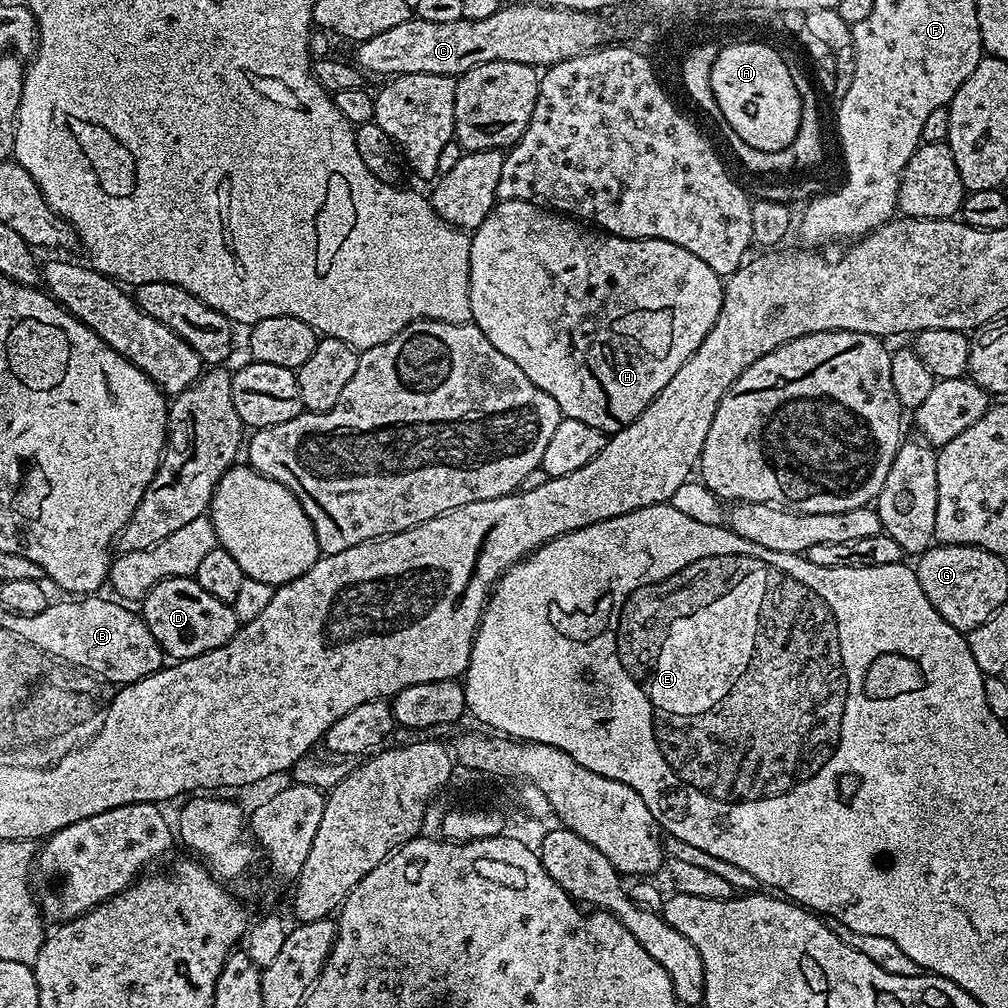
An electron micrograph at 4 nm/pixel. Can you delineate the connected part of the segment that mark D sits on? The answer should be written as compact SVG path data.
M175 576L159 580L142 601L142 615L150 634L164 651L165 657L173 661L189 660L198 654L218 650L218 646L228 644L230 638L240 628L241 622L231 604L206 594L202 586L191 576Z

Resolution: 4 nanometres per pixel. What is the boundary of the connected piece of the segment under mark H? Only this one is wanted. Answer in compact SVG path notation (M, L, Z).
M502 200L492 207L490 214L472 233L470 246L470 310L471 323L476 324L494 342L495 348L502 350L538 390L546 390L554 402L558 402L561 413L569 420L586 422L586 426L594 426L606 434L621 432L630 422L634 422L654 402L654 398L682 370L682 362L702 346L706 334L714 326L724 301L724 280L698 254L690 254L690 250L682 250L682 246L674 246L674 242L665 240L631 240L611 235L592 226L585 226L567 215L549 210L539 203L530 200Z

